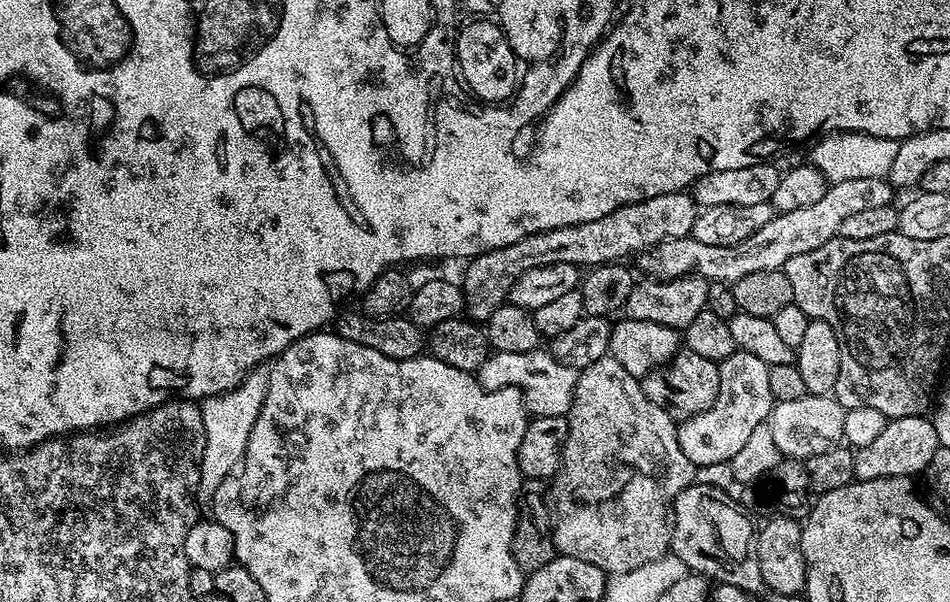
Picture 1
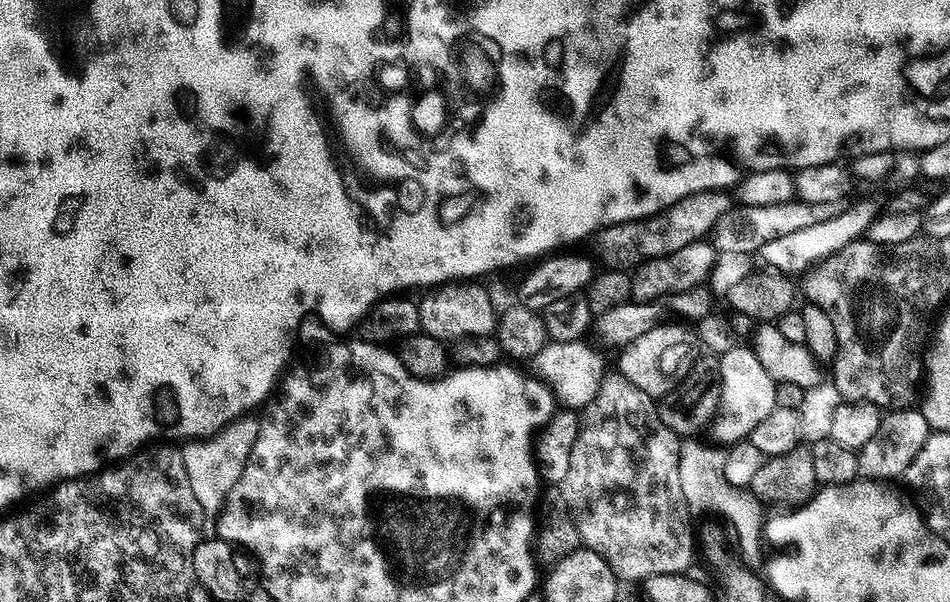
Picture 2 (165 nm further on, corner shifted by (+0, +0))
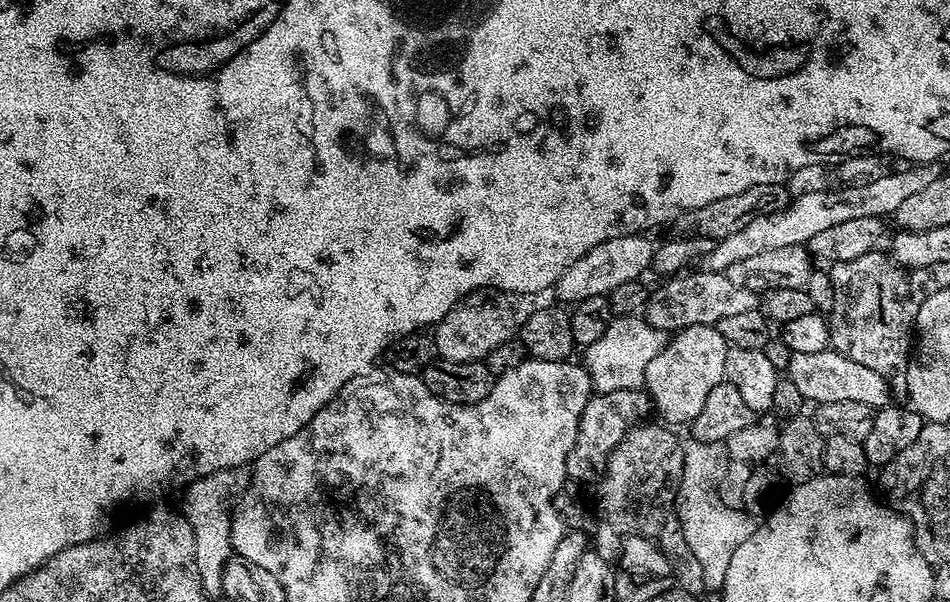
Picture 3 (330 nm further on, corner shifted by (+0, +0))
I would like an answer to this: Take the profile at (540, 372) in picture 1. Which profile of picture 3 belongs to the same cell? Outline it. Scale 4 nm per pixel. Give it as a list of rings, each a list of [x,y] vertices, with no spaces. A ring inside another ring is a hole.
[[[639,315],[613,318],[610,326],[606,326],[606,334],[602,334],[598,342],[590,342],[583,349],[582,363],[592,379],[593,389],[597,393],[643,389],[646,366],[650,366],[650,358],[662,351],[665,343],[666,333],[650,326]]]

